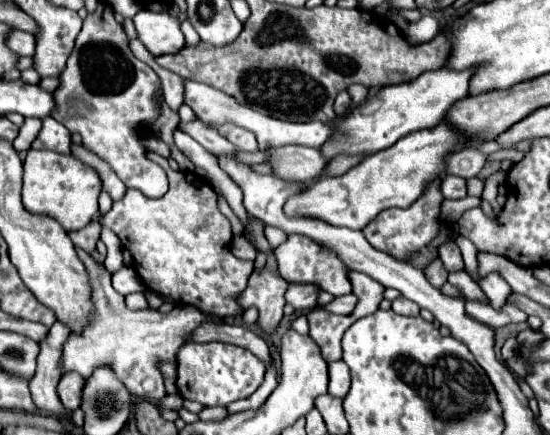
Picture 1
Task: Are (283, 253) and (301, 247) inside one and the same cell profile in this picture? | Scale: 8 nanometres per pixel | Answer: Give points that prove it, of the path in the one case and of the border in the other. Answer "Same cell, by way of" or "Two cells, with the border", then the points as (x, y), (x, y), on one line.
Same cell, by way of (292, 247)

